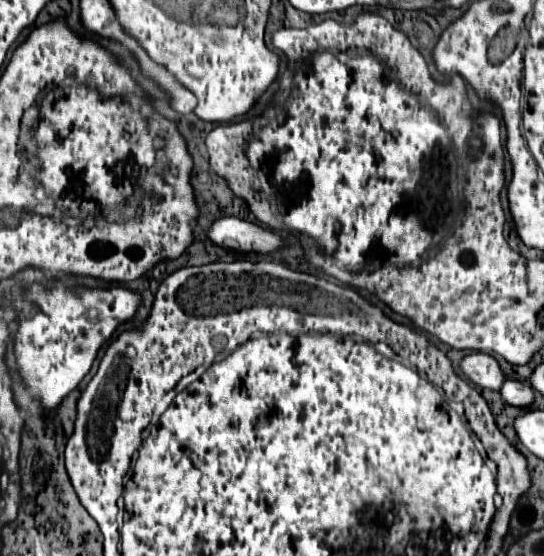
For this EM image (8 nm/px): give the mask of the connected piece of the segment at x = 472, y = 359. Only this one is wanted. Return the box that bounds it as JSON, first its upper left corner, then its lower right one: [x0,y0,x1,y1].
[459,353,503,391]

